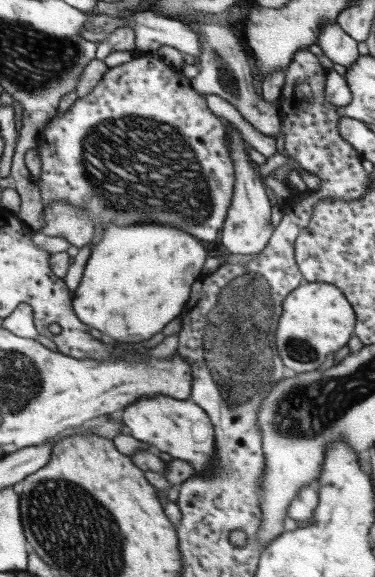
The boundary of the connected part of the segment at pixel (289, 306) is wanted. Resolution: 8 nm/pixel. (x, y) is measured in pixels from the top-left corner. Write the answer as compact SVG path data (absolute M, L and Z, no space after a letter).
M302 281L287 294L280 306L275 327L277 355L285 367L293 371L313 371L328 353L346 345L354 333L355 315L338 287L328 283Z

